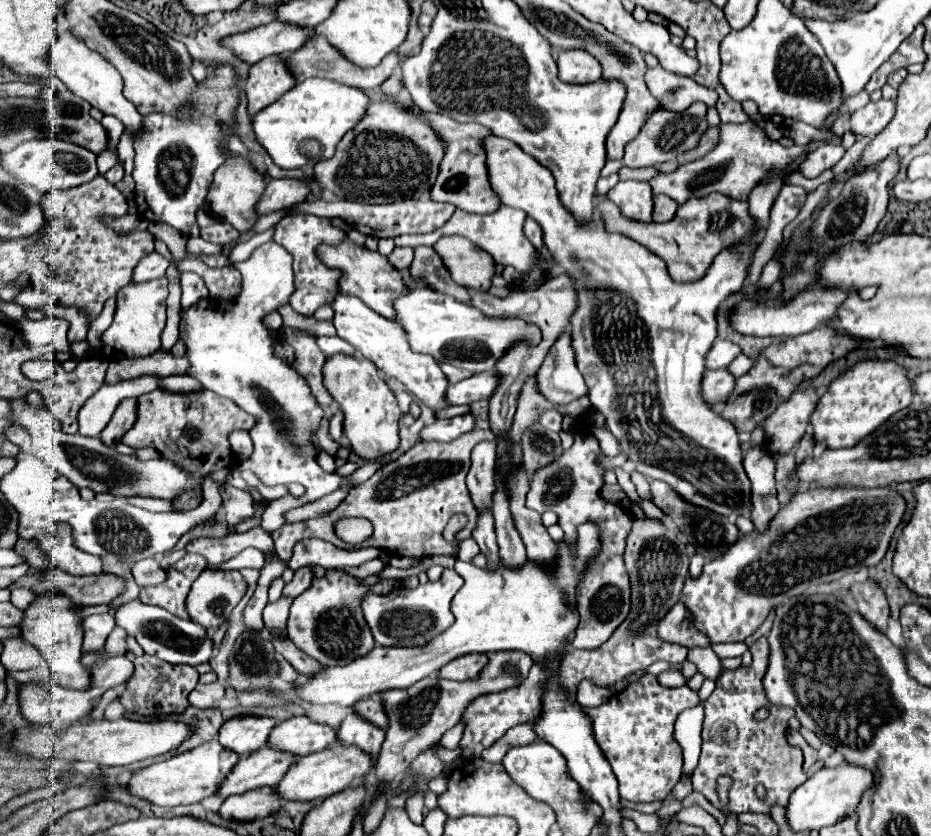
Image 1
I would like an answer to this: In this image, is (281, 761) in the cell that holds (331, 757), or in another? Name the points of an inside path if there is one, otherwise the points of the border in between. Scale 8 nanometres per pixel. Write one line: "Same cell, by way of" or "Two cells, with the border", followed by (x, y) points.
Two cells, with the border (276, 787), (281, 784), (281, 781), (283, 779), (285, 779), (286, 772), (289, 772), (289, 769), (293, 767), (295, 763), (297, 763), (299, 757)

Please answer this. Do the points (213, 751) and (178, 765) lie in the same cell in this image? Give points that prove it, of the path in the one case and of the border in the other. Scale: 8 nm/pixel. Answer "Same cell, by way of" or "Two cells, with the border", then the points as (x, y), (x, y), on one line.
Same cell, by way of (195, 763)

